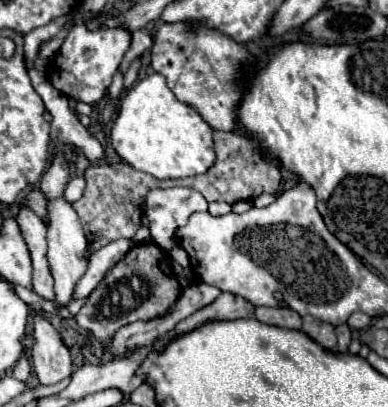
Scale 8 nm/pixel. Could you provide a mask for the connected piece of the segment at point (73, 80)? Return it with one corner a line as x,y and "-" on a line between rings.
84,24
74,26
54,56
54,64
50,70
52,84
68,98
82,100
86,104
98,102
106,94
124,52
130,48
130,40
132,40
132,34
124,28
90,32

